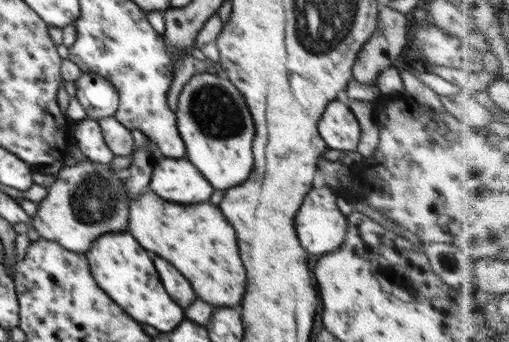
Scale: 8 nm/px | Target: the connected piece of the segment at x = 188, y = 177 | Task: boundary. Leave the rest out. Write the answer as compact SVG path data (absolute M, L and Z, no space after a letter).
M158 156L149 186L164 198L172 198L178 204L209 202L214 187L188 159Z

